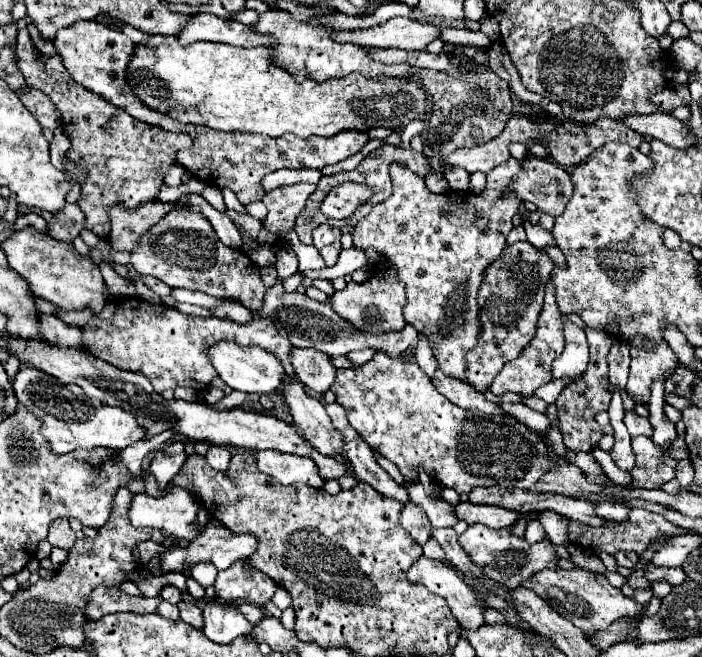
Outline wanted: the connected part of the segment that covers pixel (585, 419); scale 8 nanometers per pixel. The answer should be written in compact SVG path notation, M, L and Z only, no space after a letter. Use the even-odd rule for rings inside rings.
M585 328L589 352L591 352L591 360L585 370L585 374L571 382L569 386L563 388L563 392L557 398L557 408L559 408L559 418L561 418L561 432L565 436L565 444L571 450L581 450L581 452L589 452L597 446L599 438L603 436L603 430L599 428L595 414L601 410L607 410L609 400L611 400L611 392L609 392L609 378L607 378L607 354L609 348L613 346L613 338L609 334L605 334L603 330L595 330L595 328Z

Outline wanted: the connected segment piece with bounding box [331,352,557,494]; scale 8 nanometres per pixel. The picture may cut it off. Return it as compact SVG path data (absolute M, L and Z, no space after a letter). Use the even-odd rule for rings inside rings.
M379 352L363 366L339 370L337 378L331 386L337 402L345 408L349 424L359 432L359 436L373 448L373 452L397 464L403 478L407 482L417 482L419 470L437 484L445 488L453 488L459 494L469 494L477 486L503 486L503 488L521 488L531 490L535 484L557 466L553 458L549 458L549 448L531 428L513 420L513 416L497 416L497 414L481 414L477 410L463 410L451 404L443 394L437 392L429 376L417 366L415 360L393 358L385 352Z

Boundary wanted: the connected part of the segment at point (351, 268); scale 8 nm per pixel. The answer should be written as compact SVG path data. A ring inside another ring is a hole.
M349 248L349 250L341 250L339 254L339 262L331 268L323 268L323 270L305 270L303 274L311 280L317 280L317 278L325 278L325 280L333 280L333 278L341 278L345 274L351 274L355 272L357 268L365 266L367 264L367 258L365 258L365 252L359 250L359 248Z

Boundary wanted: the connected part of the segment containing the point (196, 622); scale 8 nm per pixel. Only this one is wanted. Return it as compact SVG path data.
M179 602L179 612L181 612L181 620L191 624L193 628L201 628L203 624L203 616L201 610L195 604L187 604L187 602Z

